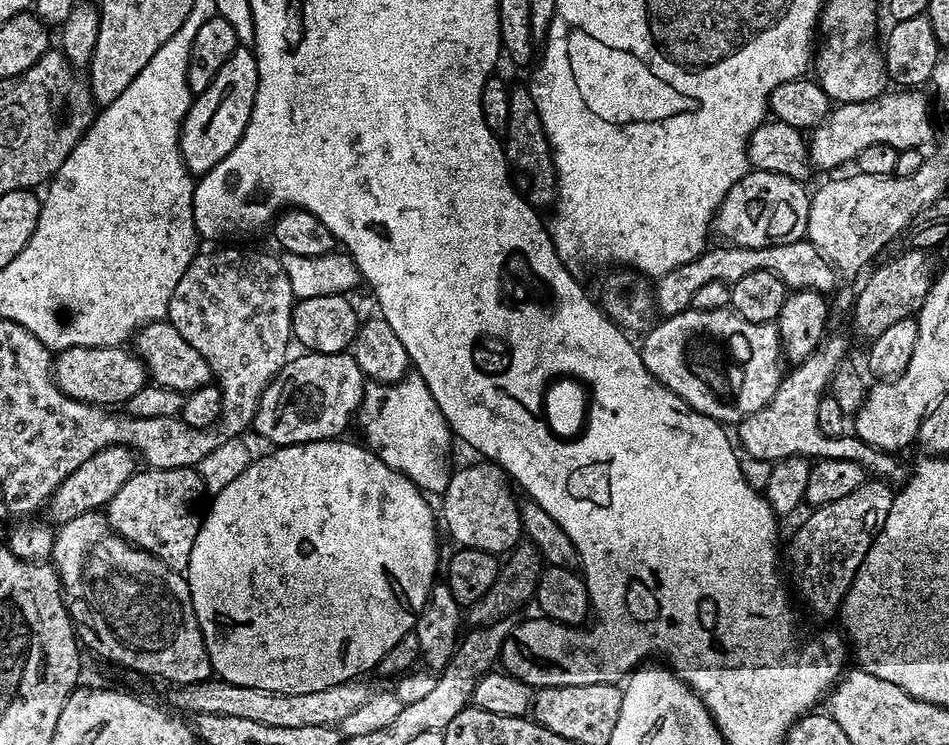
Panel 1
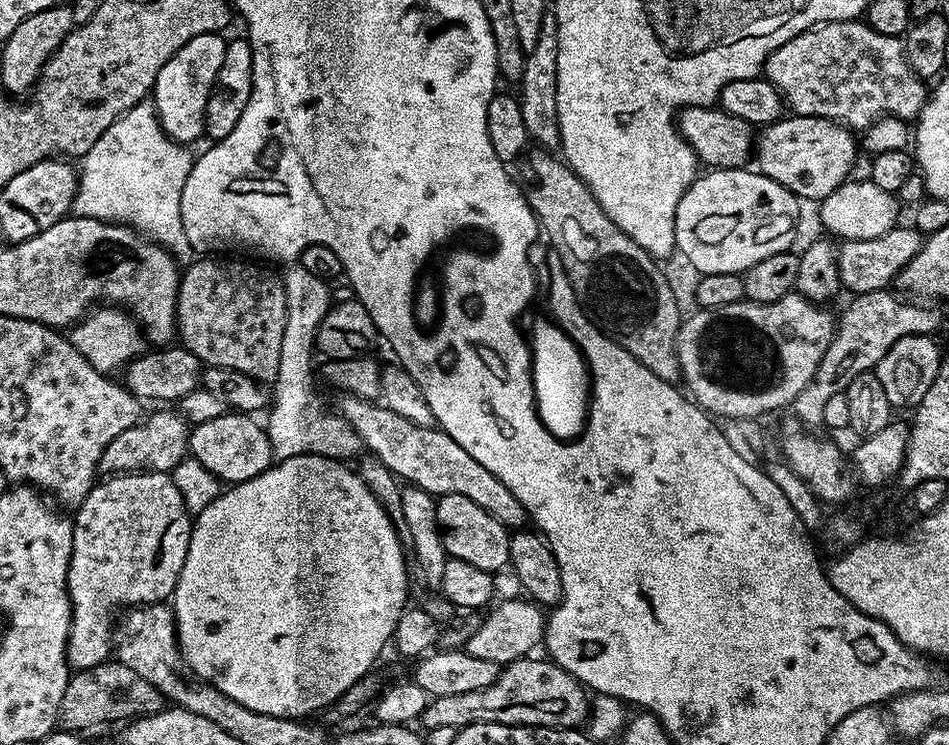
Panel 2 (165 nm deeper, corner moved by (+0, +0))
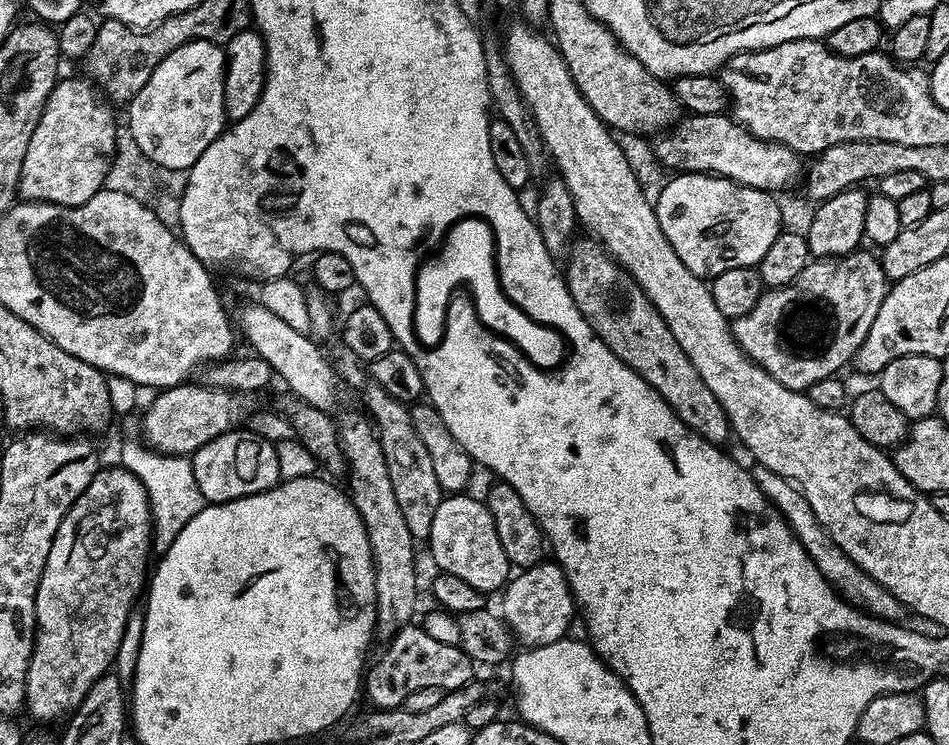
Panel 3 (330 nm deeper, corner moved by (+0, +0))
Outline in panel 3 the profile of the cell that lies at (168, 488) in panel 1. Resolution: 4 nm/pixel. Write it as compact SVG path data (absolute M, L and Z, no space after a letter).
M122 466L115 467L101 467L90 482L90 486L86 486L84 493L74 502L74 506L70 506L66 518L62 518L62 526L58 526L58 534L54 534L54 546L50 546L50 558L46 558L46 566L42 570L42 578L38 582L38 590L36 591L36 645L28 663L26 694L24 695L26 712L29 712L36 719L33 721L36 722L52 722L48 720L60 720L63 716L65 718L71 717L86 698L90 686L94 686L94 682L98 682L98 678L105 675L113 667L118 642L122 642L122 632L126 630L126 622L137 607L136 599L139 596L141 599L150 580L148 555L153 555L154 549L152 547L152 511L150 510L148 495L142 486L142 482L138 482L138 478L134 478L134 474L130 474Z

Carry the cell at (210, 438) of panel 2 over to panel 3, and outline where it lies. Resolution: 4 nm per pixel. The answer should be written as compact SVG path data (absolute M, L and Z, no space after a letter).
M233 430L222 434L214 438L214 442L206 442L206 446L192 453L190 459L198 490L202 490L202 498L210 504L262 494L281 483L276 445L250 430Z

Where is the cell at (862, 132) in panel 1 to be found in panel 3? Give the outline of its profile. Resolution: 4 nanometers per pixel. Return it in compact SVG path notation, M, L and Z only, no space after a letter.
M728 114L689 115L657 140L660 140L656 144L657 158L666 167L676 168L672 170L677 173L702 172L724 176L735 184L745 184L773 194L791 189L794 186L791 184L799 185L806 168L799 152L750 134Z

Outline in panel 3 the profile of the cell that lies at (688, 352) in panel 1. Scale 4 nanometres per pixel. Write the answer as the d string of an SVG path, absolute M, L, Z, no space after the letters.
M864 251L813 259L792 284L765 291L750 314L731 321L732 332L742 351L775 380L782 382L782 386L807 390L814 382L837 375L841 371L839 368L855 357L866 334L870 334L870 325L878 315L878 306L882 306L884 301L886 277L879 259Z

